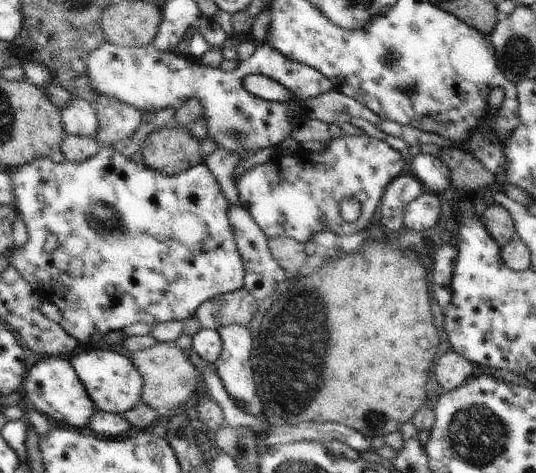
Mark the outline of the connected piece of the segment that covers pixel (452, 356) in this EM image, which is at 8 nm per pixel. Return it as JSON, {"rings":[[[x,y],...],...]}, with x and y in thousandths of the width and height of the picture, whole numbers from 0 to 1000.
{"rings":[[[845,738],[826,742],[806,782],[828,829],[843,827],[886,797],[881,765]]]}

